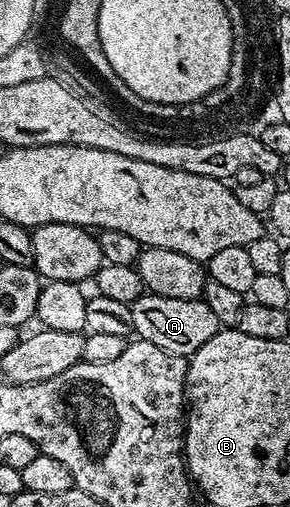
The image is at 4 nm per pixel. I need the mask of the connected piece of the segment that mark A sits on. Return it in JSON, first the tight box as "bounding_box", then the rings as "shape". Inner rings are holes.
{"bounding_box":[129,294,223,357],"shape":[[[146,294],[140,296],[134,304],[129,305],[129,323],[132,331],[140,339],[159,346],[159,350],[167,350],[176,356],[191,357],[199,350],[199,346],[211,342],[215,334],[222,331],[223,325],[215,318],[211,306],[202,298],[200,300],[184,300],[183,298],[163,298]]]}

